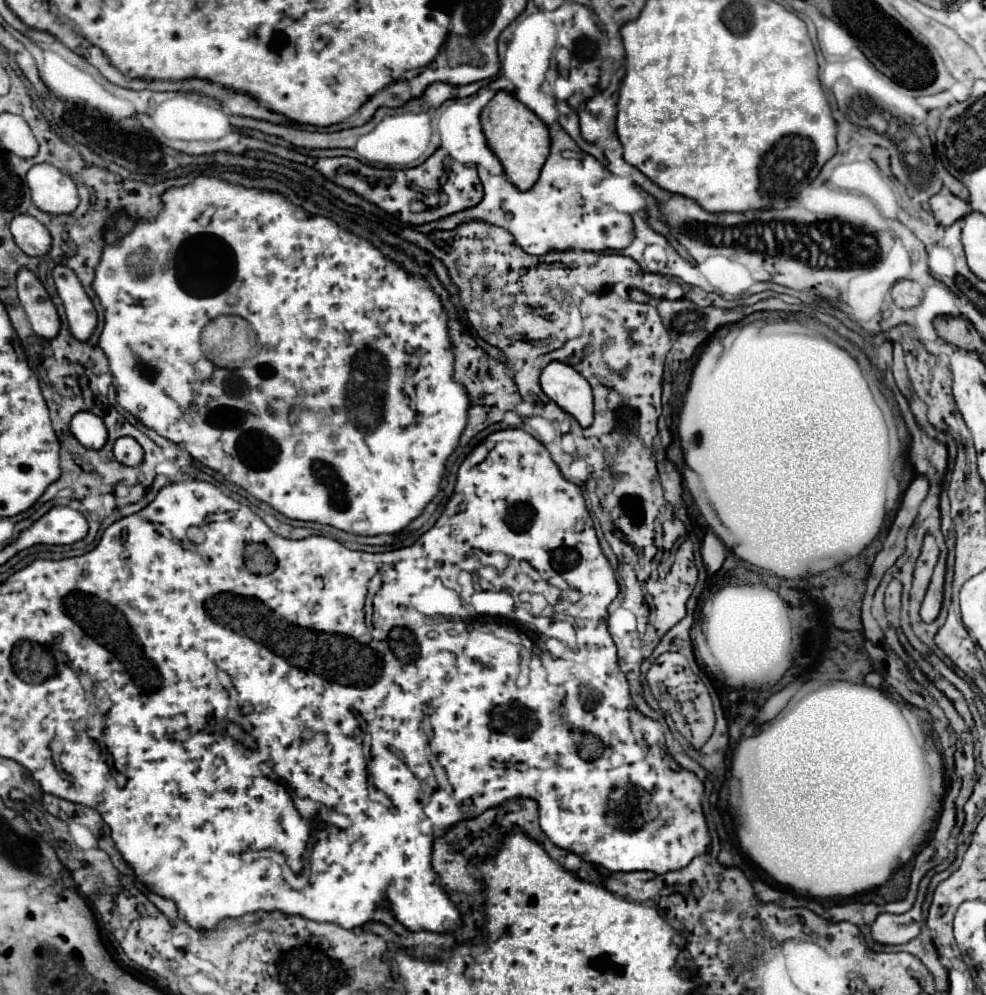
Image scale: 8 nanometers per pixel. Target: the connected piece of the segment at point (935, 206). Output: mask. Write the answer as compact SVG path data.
M942 191L936 193L934 197L930 197L930 209L934 219L942 225L942 227L950 227L952 223L956 223L958 219L962 219L966 215L966 201L962 201L960 197Z

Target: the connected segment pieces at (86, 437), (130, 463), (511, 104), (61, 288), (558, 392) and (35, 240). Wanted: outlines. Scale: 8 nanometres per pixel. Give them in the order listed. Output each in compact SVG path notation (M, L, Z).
M80 411L70 423L70 431L86 449L102 449L108 441L108 431L102 419L90 411Z
M120 437L114 443L114 457L126 467L138 467L144 461L144 449L136 439Z
M498 91L492 101L482 109L480 123L492 153L500 159L504 167L504 175L516 189L528 191L538 181L540 169L550 153L550 133L544 121L526 105L522 105L514 95Z
M66 265L54 267L52 277L56 283L56 291L64 303L64 309L68 307L66 317L72 335L78 341L86 343L98 325L98 315L90 297L86 295L80 279L74 275L74 271L70 271L70 267Z
M550 361L542 369L540 387L546 395L552 395L554 401L570 405L570 415L580 415L580 421L586 421L586 427L594 423L594 403L590 383L568 363Z
M18 215L10 223L16 245L30 257L44 257L50 253L52 237L48 229L30 215Z

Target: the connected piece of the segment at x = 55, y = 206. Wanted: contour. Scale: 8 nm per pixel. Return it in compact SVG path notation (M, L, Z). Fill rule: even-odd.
M34 165L26 175L34 205L50 215L68 215L76 211L80 199L74 181L56 167Z

